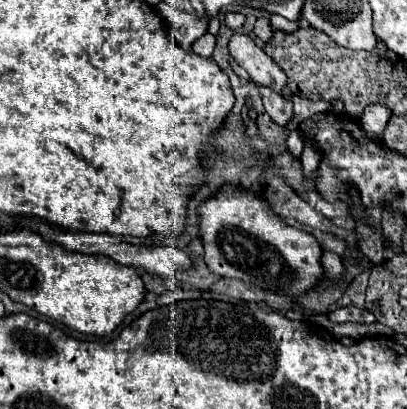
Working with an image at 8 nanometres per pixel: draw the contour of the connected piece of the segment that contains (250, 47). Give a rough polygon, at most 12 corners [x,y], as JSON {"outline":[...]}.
{"outline":[[248,35],[230,37],[230,55],[258,85],[284,97],[286,75]]}

